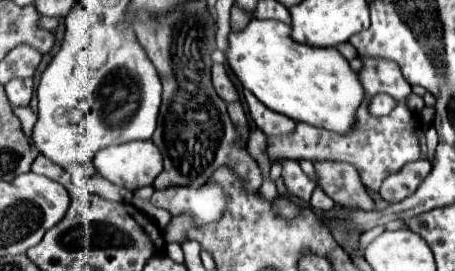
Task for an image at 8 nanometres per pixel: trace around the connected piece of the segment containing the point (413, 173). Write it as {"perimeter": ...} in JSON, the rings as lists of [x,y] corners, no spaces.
{"perimeter":[[[428,159],[408,163],[408,165],[404,165],[404,169],[400,169],[400,173],[396,173],[384,181],[380,195],[388,203],[398,203],[398,201],[406,199],[408,195],[412,195],[416,191],[416,187],[420,185],[420,181],[428,173],[430,173],[430,161]]]}

